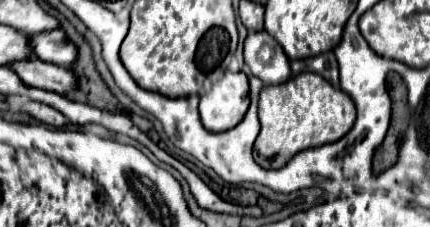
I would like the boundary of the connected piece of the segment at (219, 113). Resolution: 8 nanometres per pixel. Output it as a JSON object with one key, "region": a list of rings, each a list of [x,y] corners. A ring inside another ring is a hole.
{"region":[[[226,72],[200,96],[200,120],[210,132],[224,132],[244,118],[248,104],[248,76],[244,72]]]}

